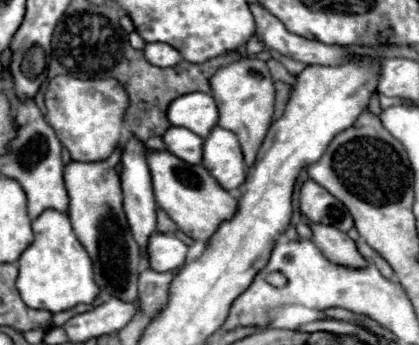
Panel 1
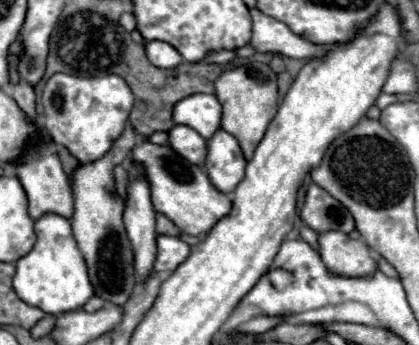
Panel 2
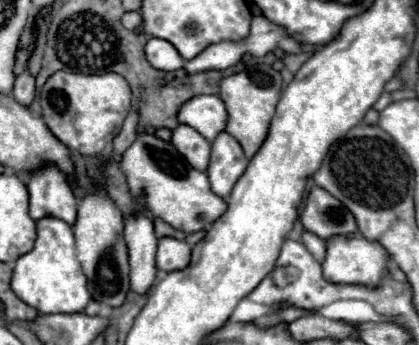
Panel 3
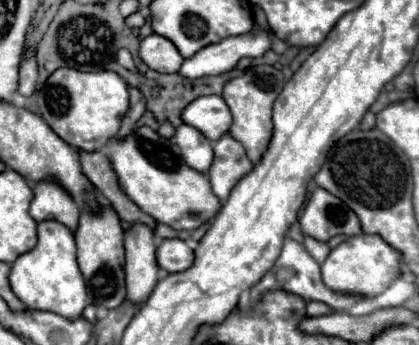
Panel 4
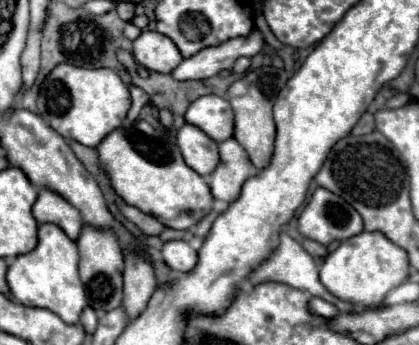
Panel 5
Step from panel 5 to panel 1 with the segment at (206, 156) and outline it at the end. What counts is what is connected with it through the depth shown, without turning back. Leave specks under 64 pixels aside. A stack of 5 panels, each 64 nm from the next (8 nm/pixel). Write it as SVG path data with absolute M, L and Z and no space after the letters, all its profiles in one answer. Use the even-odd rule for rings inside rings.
M172 126L164 134L166 148L174 154L180 156L180 160L188 164L200 164L202 162L202 138L196 136L192 130L182 128L182 126Z

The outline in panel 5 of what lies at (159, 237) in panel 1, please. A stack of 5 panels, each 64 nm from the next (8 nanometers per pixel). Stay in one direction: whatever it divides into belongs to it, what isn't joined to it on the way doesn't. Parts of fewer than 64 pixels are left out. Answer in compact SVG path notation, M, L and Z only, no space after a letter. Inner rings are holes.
M184 240L166 242L160 256L174 272L182 272L182 274L190 272L198 262L198 252Z

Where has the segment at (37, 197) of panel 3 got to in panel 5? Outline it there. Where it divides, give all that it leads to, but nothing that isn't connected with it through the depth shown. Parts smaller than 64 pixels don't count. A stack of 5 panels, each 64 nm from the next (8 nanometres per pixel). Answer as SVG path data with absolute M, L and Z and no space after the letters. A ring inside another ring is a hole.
M42 188L38 192L38 200L32 208L32 214L40 224L50 222L60 226L70 240L76 240L80 236L80 230L82 230L80 212L52 190Z

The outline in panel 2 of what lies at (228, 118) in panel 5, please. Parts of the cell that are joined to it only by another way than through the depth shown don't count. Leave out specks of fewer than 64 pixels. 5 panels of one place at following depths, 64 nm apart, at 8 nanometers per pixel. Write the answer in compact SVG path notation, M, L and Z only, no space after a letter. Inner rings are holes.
M196 94L180 100L174 108L174 122L194 128L206 140L220 128L222 106L214 94Z

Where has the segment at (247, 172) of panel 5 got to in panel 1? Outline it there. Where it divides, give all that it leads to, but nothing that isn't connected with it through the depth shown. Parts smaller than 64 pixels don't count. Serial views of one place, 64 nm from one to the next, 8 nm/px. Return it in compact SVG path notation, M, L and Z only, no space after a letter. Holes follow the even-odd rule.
M216 126L204 140L202 164L224 190L234 190L244 182L246 164L238 138L220 126Z

